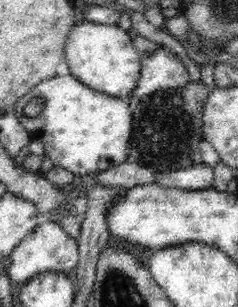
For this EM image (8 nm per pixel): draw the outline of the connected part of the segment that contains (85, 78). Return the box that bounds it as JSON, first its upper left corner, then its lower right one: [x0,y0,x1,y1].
[65,21,142,97]

